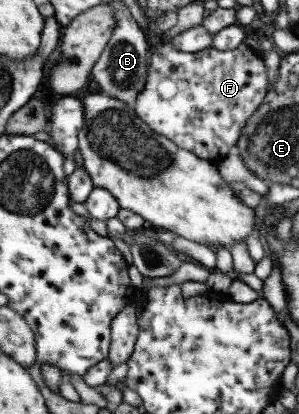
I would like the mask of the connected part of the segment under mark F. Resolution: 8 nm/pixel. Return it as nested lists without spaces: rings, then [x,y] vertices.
[[[245,41],[231,51],[219,51],[213,46],[199,53],[178,52],[173,44],[165,43],[151,56],[147,83],[137,96],[134,112],[151,130],[165,136],[179,148],[194,152],[199,158],[217,161],[237,144],[247,120],[264,104],[267,74],[263,58]]]

